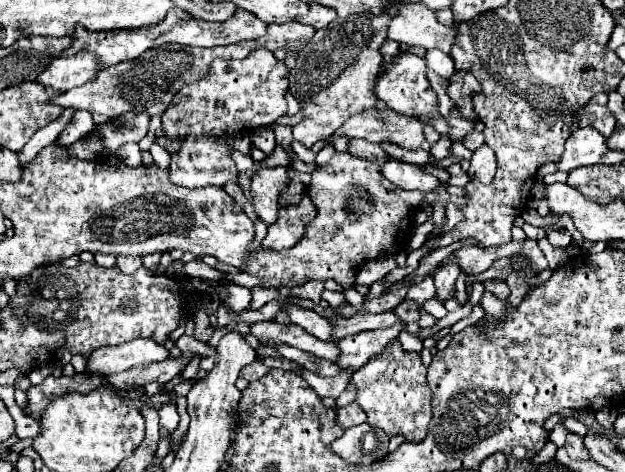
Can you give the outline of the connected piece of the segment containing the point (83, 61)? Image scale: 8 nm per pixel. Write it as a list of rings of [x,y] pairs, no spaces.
[[[78,52],[78,56],[54,58],[52,64],[48,64],[46,70],[38,74],[36,82],[66,92],[70,88],[86,84],[88,80],[94,80],[96,74],[96,58],[88,52]]]

